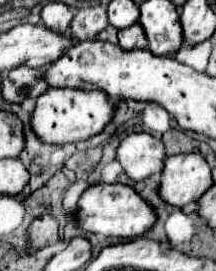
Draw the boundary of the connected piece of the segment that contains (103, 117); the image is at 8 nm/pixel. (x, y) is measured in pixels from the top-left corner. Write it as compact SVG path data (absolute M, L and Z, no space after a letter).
M46 89L30 113L30 127L40 141L52 145L84 141L100 133L112 119L114 109L102 91L72 91L72 89Z

